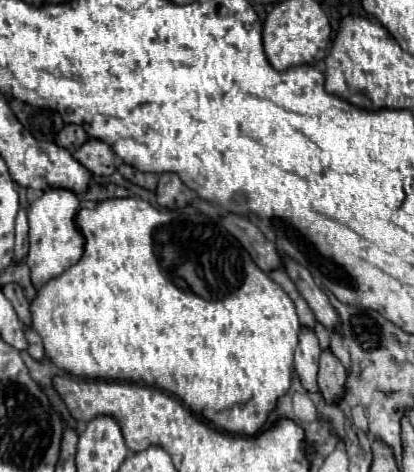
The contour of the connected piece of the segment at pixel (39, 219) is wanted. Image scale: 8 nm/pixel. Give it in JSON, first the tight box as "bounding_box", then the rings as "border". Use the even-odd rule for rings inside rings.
{"bounding_box":[27,188,83,290],"border":[[[55,188],[47,190],[41,198],[31,202],[27,208],[29,214],[29,254],[27,254],[27,266],[31,270],[31,282],[39,290],[43,284],[47,284],[51,278],[59,276],[63,270],[73,266],[81,254],[83,254],[83,236],[75,228],[73,218],[79,210],[79,200],[73,192]]]}

